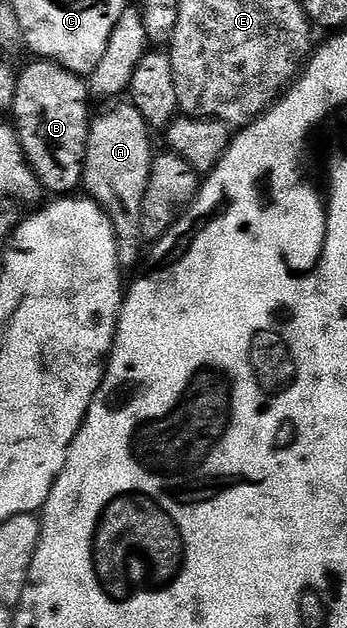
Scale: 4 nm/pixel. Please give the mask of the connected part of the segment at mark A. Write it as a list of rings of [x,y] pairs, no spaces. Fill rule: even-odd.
[[[115,103],[91,122],[87,140],[87,159],[83,168],[82,192],[97,202],[109,215],[119,240],[120,266],[128,267],[139,257],[141,246],[141,207],[145,187],[151,174],[151,137],[153,130],[147,126],[141,111],[130,103]]]

